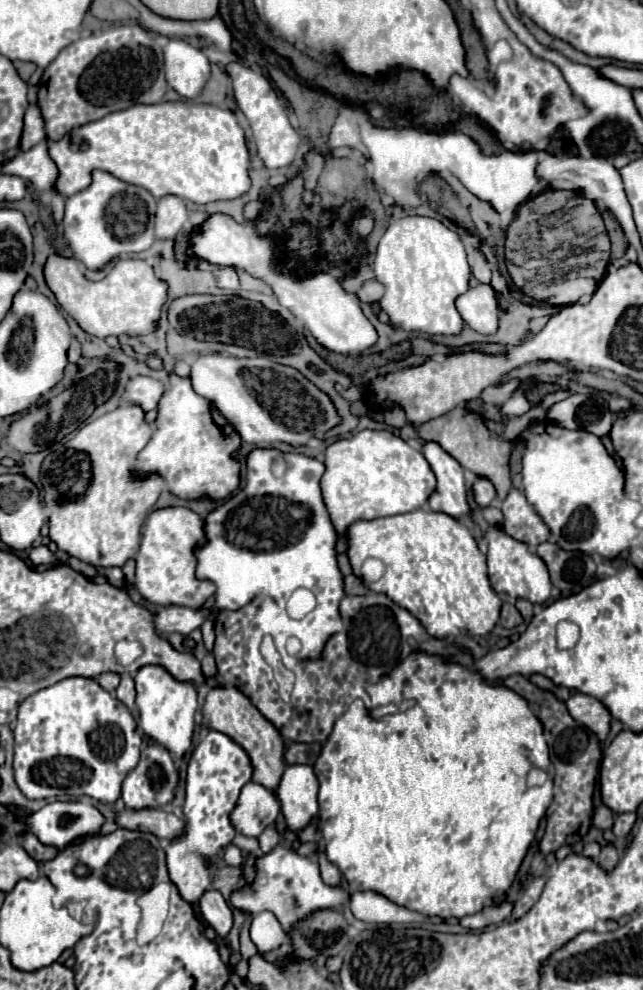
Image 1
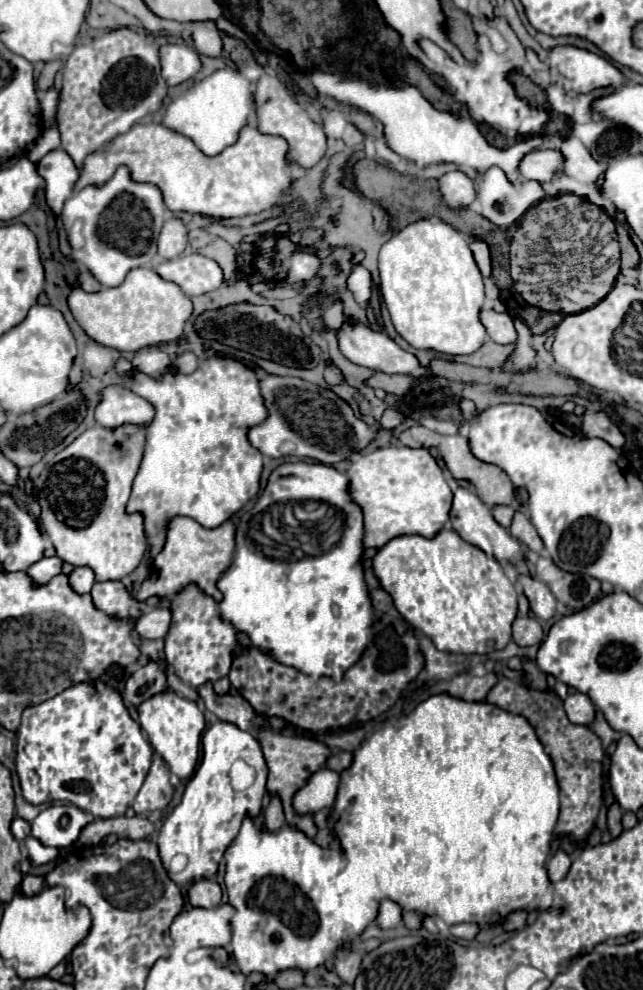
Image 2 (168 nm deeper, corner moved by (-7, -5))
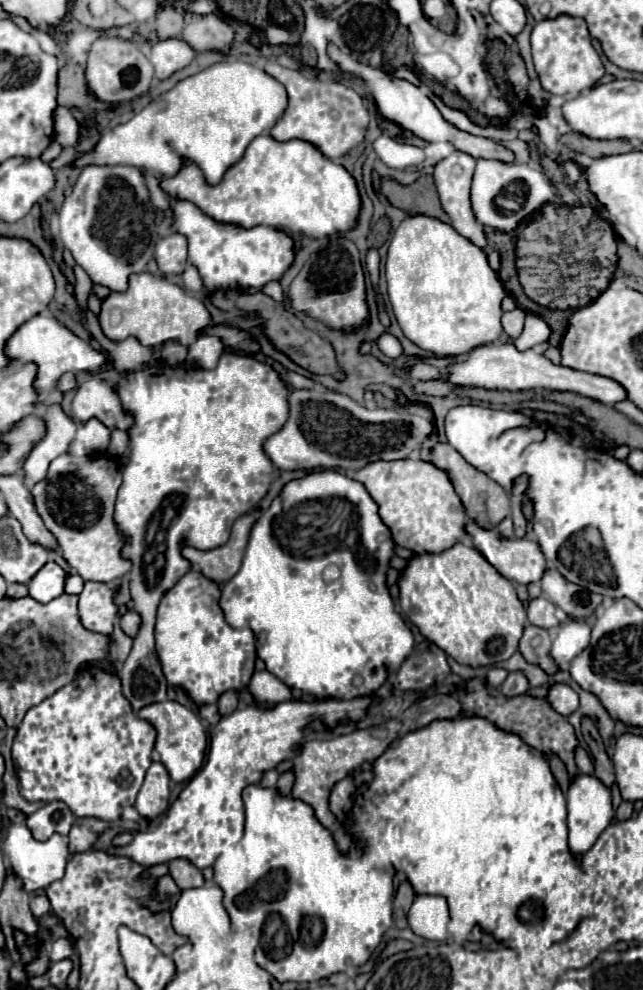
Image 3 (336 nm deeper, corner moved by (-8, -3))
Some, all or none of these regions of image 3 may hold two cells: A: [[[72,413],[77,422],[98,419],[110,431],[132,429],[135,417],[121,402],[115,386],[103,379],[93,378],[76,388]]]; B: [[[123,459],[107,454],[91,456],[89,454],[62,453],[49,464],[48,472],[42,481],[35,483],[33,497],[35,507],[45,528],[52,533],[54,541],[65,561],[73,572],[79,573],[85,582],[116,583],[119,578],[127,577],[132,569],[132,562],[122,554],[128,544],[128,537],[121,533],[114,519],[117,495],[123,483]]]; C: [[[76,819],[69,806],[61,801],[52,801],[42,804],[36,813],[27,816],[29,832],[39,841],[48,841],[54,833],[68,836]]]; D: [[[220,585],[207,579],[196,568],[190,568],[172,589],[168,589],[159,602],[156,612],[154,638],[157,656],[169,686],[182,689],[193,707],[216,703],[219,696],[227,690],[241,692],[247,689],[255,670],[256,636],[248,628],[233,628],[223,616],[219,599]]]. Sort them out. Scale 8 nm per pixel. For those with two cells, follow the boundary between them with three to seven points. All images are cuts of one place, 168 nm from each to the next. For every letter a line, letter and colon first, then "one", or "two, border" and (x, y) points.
A: one
B: one
C: one
D: one

